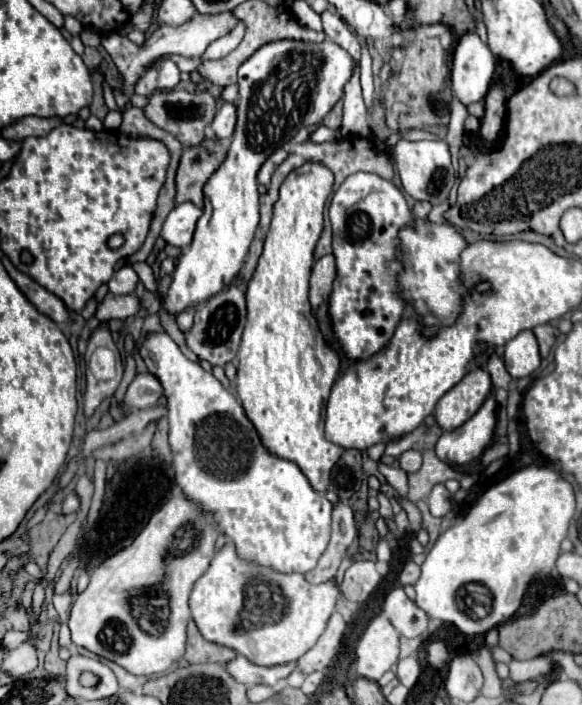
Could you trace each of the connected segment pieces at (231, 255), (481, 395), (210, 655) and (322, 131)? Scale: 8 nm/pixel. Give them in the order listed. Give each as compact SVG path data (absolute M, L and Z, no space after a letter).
M281 39L265 43L237 71L239 97L237 123L225 161L205 183L205 207L197 221L193 243L183 251L173 271L173 283L165 295L163 307L179 315L189 305L205 303L225 289L239 273L259 223L257 171L283 141L295 139L301 127L311 127L343 97L343 89L353 75L355 59L335 41L305 43Z
M473 367L449 393L437 401L435 419L443 431L453 431L477 413L491 393L491 377L485 367Z
M189 621L187 629L187 651L185 651L185 661L187 663L227 663L235 657L235 651L209 643L201 637L197 625Z
M317 127L315 133L311 133L311 141L313 143L325 143L325 141L337 141L339 133L331 131L329 127Z

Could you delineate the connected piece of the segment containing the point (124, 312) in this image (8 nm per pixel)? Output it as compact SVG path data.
M107 293L107 297L103 299L103 303L97 307L95 317L99 321L127 319L127 317L139 313L139 309L141 309L141 299L135 293L121 295L121 297L117 297L113 293Z

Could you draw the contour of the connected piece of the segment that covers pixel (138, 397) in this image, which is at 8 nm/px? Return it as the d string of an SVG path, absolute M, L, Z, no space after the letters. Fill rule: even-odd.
M145 371L145 373L139 373L133 379L133 383L127 387L127 393L125 393L123 401L119 403L119 407L121 409L131 409L131 407L147 409L157 403L161 393L163 393L161 383L151 373Z

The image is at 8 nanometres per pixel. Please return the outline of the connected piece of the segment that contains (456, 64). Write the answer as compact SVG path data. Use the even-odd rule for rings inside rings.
M467 31L455 45L451 89L461 103L485 99L495 73L495 57L475 31Z

